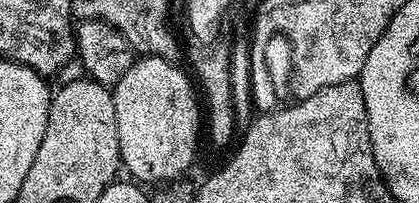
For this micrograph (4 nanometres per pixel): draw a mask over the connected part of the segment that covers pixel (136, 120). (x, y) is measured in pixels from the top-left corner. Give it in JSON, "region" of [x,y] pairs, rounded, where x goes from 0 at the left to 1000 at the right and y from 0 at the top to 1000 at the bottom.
{"region":[[[351,271],[329,286],[294,360],[294,379],[267,433],[274,498],[274,616],[284,635],[284,734],[296,837],[310,842],[329,906],[379,901],[396,911],[430,887],[442,837],[461,803],[470,764],[470,660],[484,645],[484,567],[470,552],[475,488],[461,473],[465,429],[451,389],[420,330],[420,305],[382,291],[377,271]]]}

